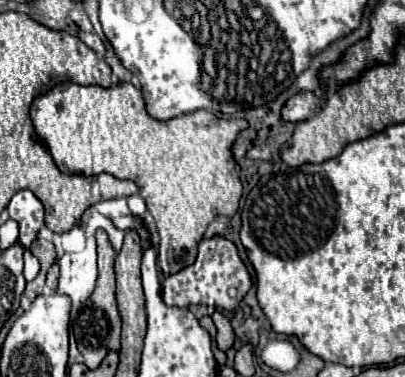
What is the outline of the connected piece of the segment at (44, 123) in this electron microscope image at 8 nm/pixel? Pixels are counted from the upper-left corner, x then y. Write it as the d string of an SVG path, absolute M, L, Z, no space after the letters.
M65 81L51 91L33 99L31 119L37 135L45 141L57 167L63 173L99 175L111 173L119 179L131 179L145 197L147 209L155 219L159 235L157 263L163 273L177 273L191 265L197 257L197 245L203 239L207 225L217 215L235 215L241 199L239 169L231 157L231 143L247 127L243 119L219 119L213 113L199 109L179 115L169 121L159 121L143 109L141 91L133 83L119 83L109 89L99 85L77 85Z

